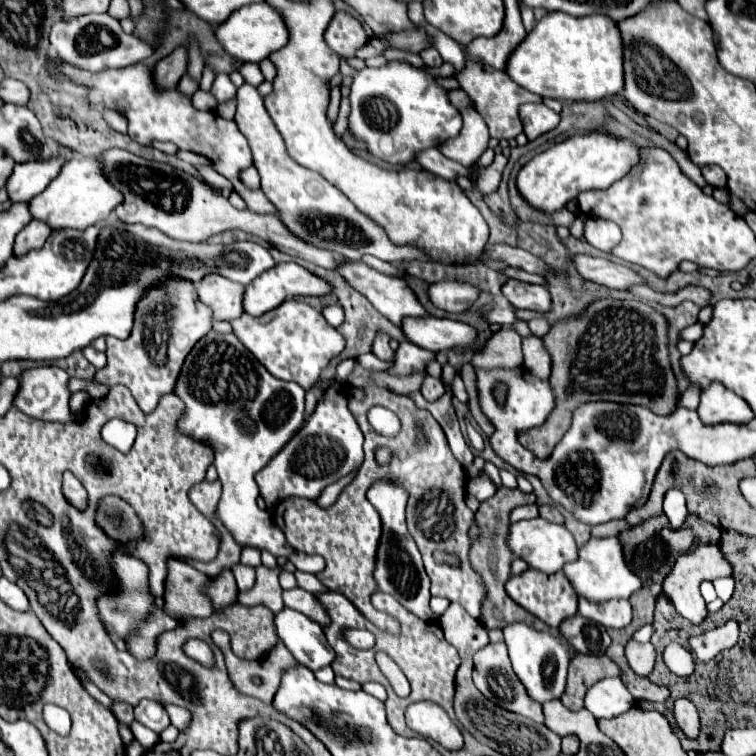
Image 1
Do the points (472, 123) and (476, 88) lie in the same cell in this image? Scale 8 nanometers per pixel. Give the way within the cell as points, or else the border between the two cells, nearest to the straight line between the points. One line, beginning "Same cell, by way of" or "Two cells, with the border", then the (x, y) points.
Two cells, with the border (461, 89), (467, 92), (477, 112), (483, 117), (490, 138)

